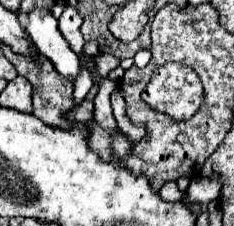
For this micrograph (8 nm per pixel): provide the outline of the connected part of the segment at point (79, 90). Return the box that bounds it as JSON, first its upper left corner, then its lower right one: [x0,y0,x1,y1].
[73,63,93,105]

